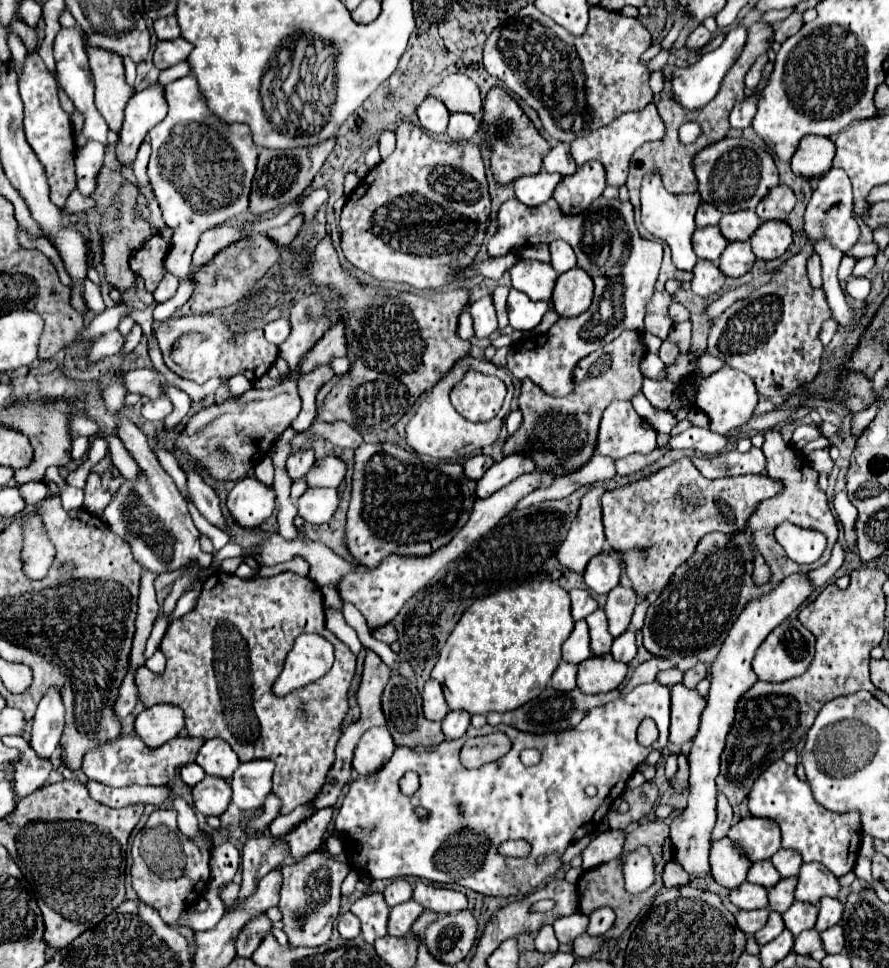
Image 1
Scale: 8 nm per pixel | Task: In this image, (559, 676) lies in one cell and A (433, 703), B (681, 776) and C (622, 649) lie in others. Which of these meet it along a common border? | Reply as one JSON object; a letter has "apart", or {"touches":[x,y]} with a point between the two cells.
{"A":"apart","B":"apart","C":"apart"}

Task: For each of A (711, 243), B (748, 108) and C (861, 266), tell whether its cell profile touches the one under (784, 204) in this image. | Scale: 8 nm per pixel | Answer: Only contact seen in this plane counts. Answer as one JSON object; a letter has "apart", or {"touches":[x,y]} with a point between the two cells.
{"A":"apart","B":"apart","C":"apart"}

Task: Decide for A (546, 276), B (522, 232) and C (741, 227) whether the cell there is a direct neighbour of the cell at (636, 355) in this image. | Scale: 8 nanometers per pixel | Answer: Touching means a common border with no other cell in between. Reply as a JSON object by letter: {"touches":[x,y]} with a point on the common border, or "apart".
{"A":"apart","B":{"touches":[575,365]},"C":"apart"}

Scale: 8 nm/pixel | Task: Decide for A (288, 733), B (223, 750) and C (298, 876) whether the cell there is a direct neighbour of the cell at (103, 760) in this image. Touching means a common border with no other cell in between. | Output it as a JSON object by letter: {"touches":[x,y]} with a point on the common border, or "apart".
{"A":{"touches":[196,738]},"B":{"touches":[198,749]},"C":"apart"}

